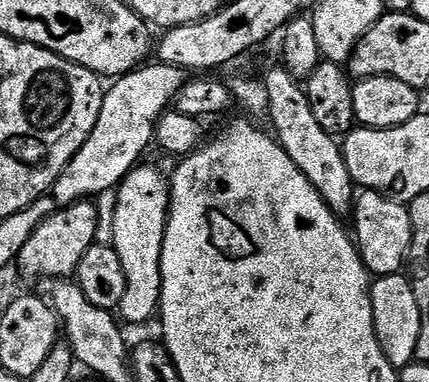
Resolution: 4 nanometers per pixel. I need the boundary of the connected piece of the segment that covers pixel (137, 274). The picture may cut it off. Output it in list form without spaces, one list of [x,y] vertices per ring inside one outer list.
[[[147,163],[141,164],[126,175],[126,179],[121,181],[115,190],[117,195],[117,206],[114,209],[114,235],[112,248],[118,251],[118,259],[122,259],[122,271],[126,271],[126,295],[122,295],[122,303],[118,310],[118,317],[123,324],[146,324],[157,316],[160,307],[160,292],[162,291],[162,275],[160,274],[160,264],[162,263],[162,243],[164,242],[164,232],[168,226],[168,206],[170,204],[170,181],[167,176],[163,177],[156,169],[151,169]]]

